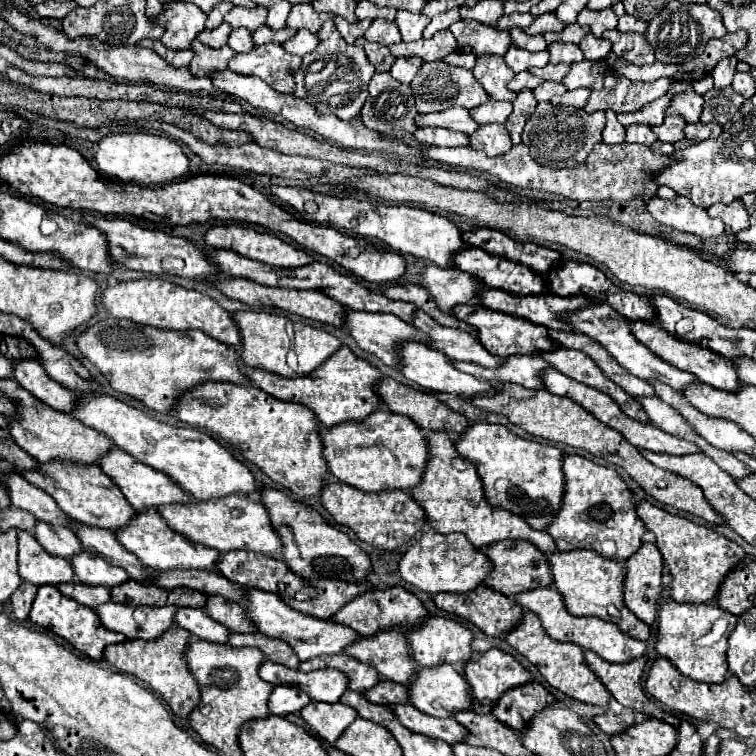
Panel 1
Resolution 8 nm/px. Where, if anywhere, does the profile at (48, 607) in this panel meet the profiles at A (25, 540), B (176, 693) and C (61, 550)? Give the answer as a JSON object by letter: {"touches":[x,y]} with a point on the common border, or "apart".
{"A":{"touches":[46,585]},"B":{"touches":[111,644]},"C":"apart"}

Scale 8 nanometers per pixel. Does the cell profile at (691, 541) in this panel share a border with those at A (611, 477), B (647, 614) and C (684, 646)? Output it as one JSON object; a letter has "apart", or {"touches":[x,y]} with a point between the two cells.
{"A":{"touches":[641,518]},"B":{"touches":[660,554]},"C":{"touches":[693,602]}}

